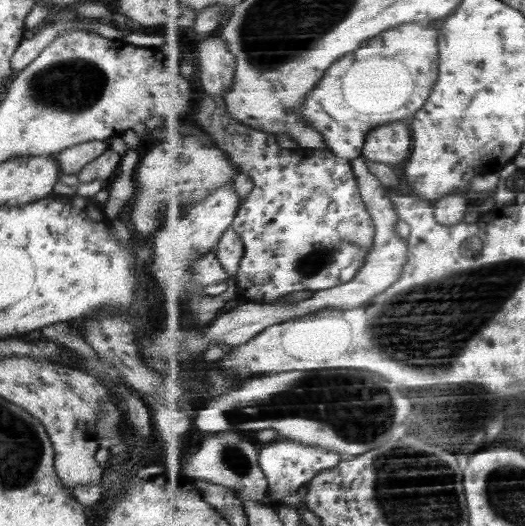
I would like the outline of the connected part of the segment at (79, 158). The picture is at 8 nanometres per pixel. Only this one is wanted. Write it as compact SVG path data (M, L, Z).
M92 140L67 148L61 153L57 153L53 158L63 174L76 175L85 164L92 162L109 148L108 140Z

